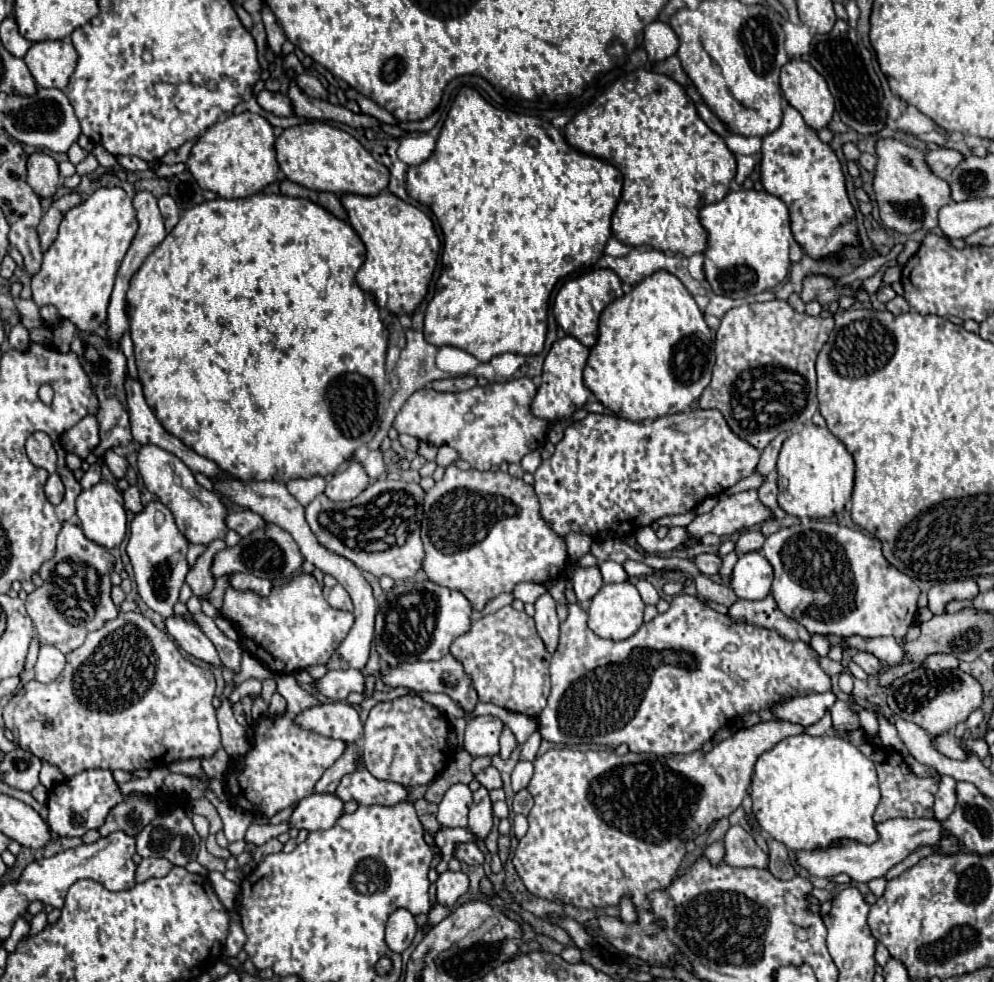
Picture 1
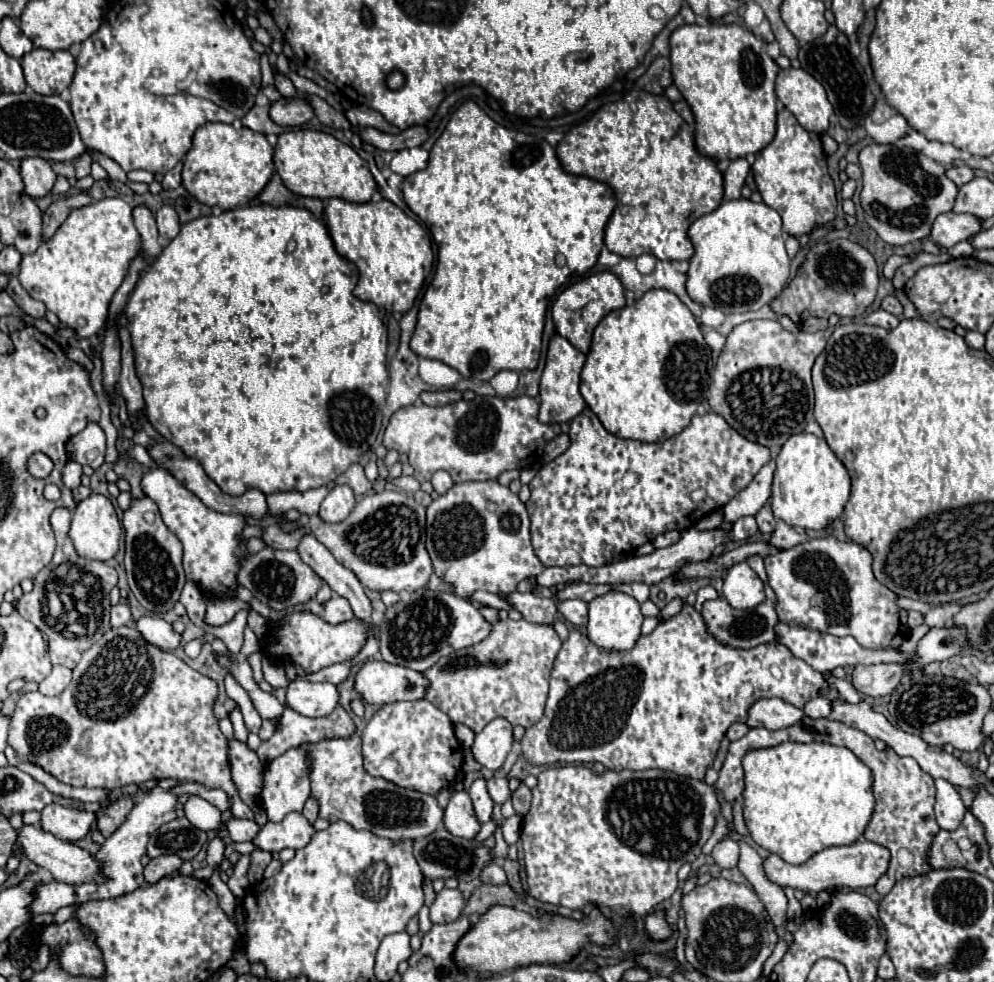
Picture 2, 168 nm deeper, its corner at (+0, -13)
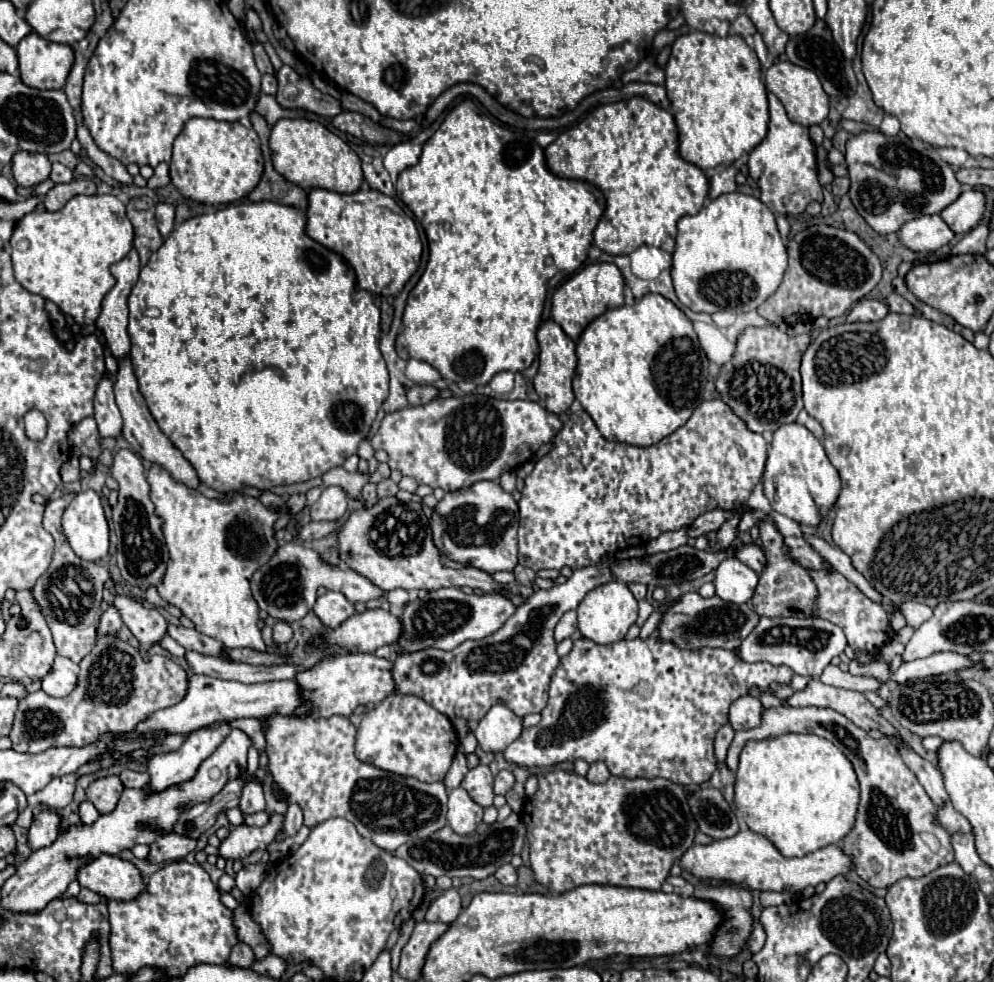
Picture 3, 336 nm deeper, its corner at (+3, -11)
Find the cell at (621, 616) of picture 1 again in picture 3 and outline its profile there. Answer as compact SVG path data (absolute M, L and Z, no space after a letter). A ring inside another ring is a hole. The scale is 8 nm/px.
M610 581L606 585L592 589L590 593L586 593L586 597L580 601L576 613L578 613L580 633L586 639L592 639L594 643L608 645L608 643L616 643L620 639L624 639L626 631L630 629L630 625L634 625L634 621L638 617L638 603L626 583Z

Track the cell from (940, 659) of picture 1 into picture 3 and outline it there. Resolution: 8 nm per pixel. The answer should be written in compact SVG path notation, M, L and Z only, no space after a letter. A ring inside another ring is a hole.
M762 617L760 623L754 627L754 631L746 637L746 641L742 641L742 645L734 651L746 663L768 661L772 665L786 665L796 675L802 675L802 677L820 677L822 669L832 661L832 657L840 655L846 645L848 643L846 643L844 631L826 619L818 619L818 617L768 619L768 617Z

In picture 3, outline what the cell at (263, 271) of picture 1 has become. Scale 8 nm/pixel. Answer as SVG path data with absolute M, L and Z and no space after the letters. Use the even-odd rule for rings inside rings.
M272 201L234 203L214 213L192 217L176 227L174 233L170 233L170 237L164 241L164 245L152 253L128 297L128 335L132 341L130 359L134 357L132 365L138 377L140 393L144 395L160 431L188 459L188 463L196 469L200 481L204 481L218 493L240 491L244 487L270 489L304 483L308 479L320 477L332 467L342 465L346 457L356 453L358 443L368 435L380 405L388 397L386 363L382 361L382 353L378 349L380 309L374 305L368 291L358 289L354 269L350 269L350 265L338 253L310 239L304 227L306 215L300 209L278 205ZM148 309L158 309L158 315L150 317Z

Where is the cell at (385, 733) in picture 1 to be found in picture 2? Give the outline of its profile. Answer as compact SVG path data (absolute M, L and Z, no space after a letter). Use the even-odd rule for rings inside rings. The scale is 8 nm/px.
M427 699L397 701L397 703L383 705L373 715L373 719L365 725L365 729L361 733L361 741L363 741L365 771L369 775L389 779L391 783L397 783L397 787L421 791L421 793L427 793L427 795L433 795L433 797L443 787L451 787L455 783L461 767L463 767L463 751L461 751L459 741L455 739L451 719L443 711L433 707Z

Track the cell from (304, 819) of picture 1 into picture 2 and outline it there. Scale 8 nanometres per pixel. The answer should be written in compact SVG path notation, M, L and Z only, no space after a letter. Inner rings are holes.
M289 813L281 823L267 823L253 839L259 849L281 851L285 847L301 849L315 835L313 823L309 823L303 813Z

